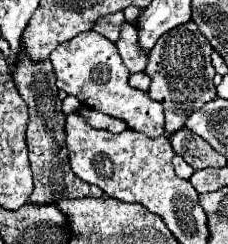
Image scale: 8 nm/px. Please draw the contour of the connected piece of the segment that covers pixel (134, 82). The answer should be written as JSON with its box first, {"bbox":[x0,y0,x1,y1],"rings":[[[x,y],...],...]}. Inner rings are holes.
{"bbox":[129,72,151,90],"rings":[[[137,72],[137,74],[131,74],[129,84],[131,84],[133,88],[147,90],[147,88],[149,88],[149,84],[151,84],[151,80],[149,80],[149,74],[147,74],[147,72]]]}

